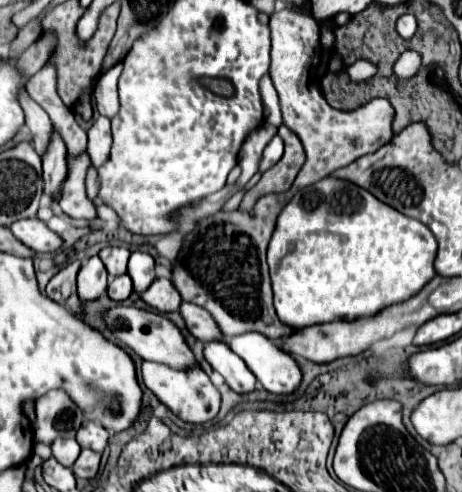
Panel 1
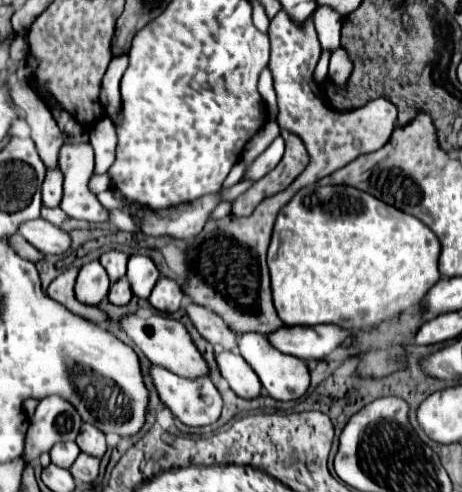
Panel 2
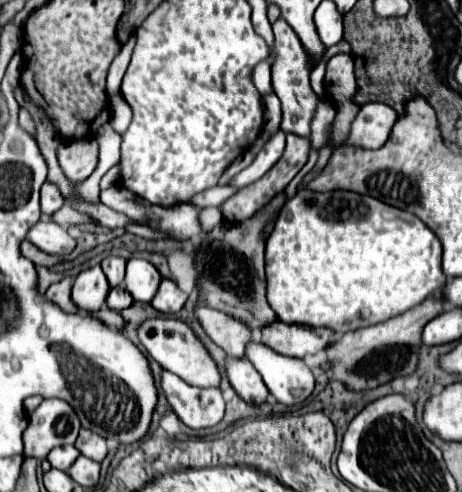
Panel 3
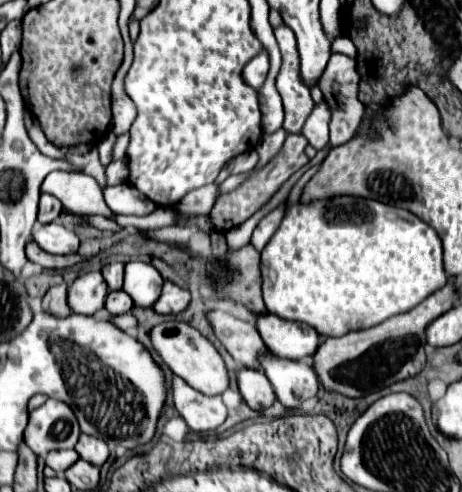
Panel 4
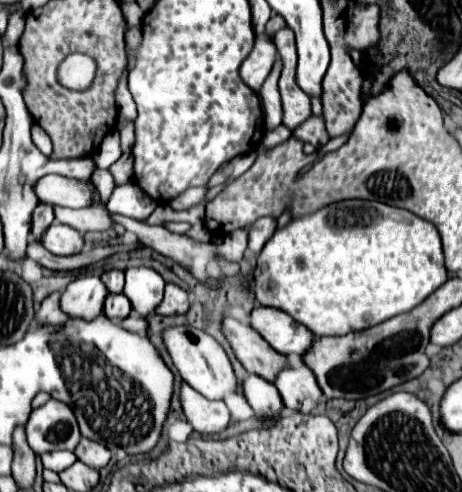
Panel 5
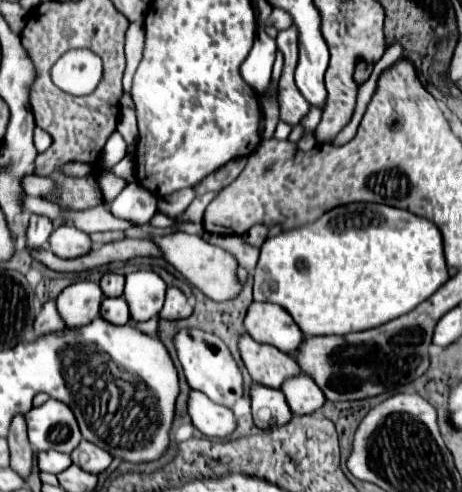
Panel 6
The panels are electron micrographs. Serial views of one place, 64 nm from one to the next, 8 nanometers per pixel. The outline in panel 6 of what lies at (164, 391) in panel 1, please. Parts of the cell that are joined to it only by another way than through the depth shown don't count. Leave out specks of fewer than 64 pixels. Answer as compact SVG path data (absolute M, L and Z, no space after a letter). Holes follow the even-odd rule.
M196 390L188 392L188 414L192 424L204 436L228 436L236 428L232 410L212 402L208 396Z

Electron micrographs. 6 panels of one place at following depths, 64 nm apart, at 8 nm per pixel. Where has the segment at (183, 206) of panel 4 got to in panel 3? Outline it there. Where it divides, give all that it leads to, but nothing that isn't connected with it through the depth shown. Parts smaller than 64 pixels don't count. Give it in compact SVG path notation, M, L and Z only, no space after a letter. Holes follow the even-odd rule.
M216 186L216 188L210 188L208 192L202 192L200 196L194 196L190 202L200 206L200 208L220 206L220 204L224 204L236 192L238 192L238 188L234 188L234 186Z

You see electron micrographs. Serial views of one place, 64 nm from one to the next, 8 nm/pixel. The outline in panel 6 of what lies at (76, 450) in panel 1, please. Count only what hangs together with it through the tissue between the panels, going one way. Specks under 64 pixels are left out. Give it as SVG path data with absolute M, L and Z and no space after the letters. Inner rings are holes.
M48 450L48 452L40 452L38 454L38 466L40 466L42 472L60 474L70 464L72 464L70 454L62 454L62 452L56 452L56 450Z

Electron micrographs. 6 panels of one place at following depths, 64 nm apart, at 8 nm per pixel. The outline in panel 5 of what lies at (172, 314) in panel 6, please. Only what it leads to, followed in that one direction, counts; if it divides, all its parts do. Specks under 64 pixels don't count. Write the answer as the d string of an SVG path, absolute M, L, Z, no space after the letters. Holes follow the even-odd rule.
M166 284L166 292L164 292L160 306L156 308L156 314L164 314L164 316L184 314L188 308L190 308L188 292L176 284Z

